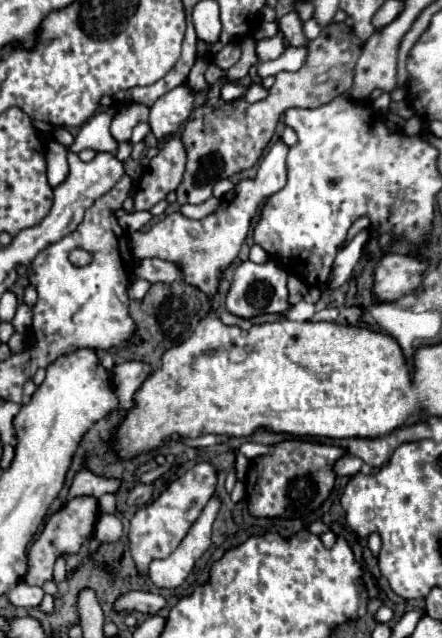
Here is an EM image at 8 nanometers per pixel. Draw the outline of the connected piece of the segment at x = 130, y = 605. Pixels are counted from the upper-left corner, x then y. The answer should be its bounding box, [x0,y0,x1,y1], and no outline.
[114,592,166,614]

